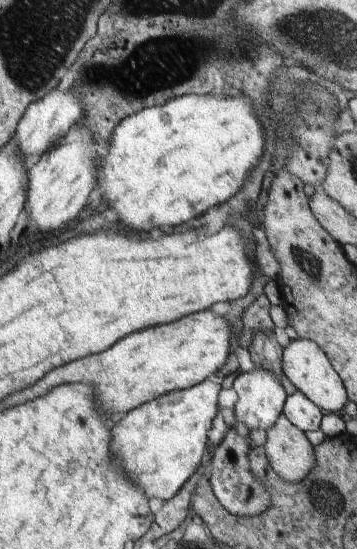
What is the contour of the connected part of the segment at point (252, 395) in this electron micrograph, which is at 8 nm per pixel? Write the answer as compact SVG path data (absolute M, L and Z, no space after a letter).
M256 367L247 373L241 373L233 382L238 394L235 404L235 418L244 422L250 432L257 428L270 428L283 413L288 395L272 371Z

